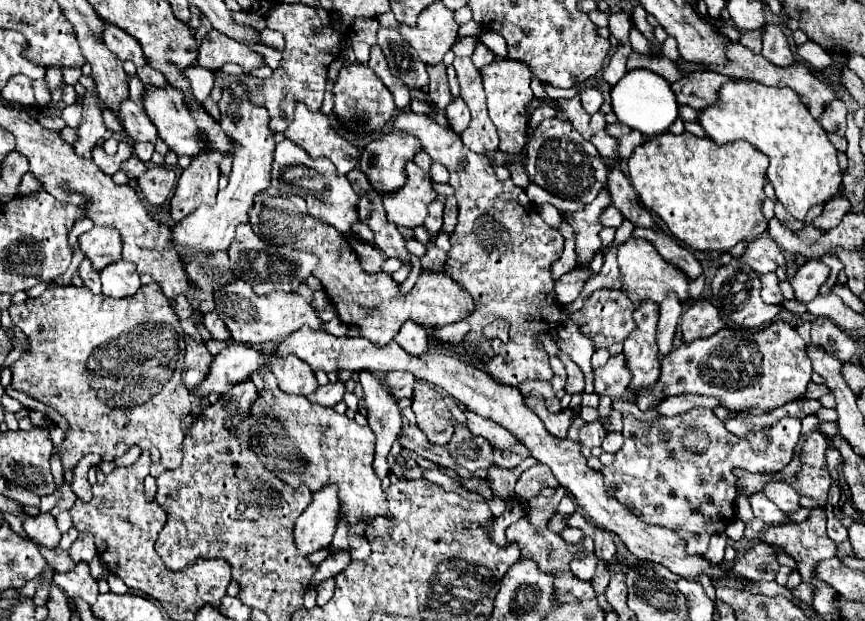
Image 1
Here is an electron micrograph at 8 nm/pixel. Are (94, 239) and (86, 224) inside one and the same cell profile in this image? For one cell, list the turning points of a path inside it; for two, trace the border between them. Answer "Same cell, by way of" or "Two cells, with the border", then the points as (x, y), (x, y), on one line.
Two cells, with the border (79, 246), (79, 237), (84, 235), (84, 233), (88, 233), (90, 229), (93, 229), (95, 224)

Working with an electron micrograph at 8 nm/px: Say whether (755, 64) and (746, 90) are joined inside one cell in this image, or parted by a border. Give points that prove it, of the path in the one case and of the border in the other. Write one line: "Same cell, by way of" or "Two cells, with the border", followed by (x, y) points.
Two cells, with the border (734, 79), (753, 81), (773, 88), (789, 88), (789, 90), (796, 92), (800, 96), (801, 102), (808, 108), (810, 115), (819, 120)

